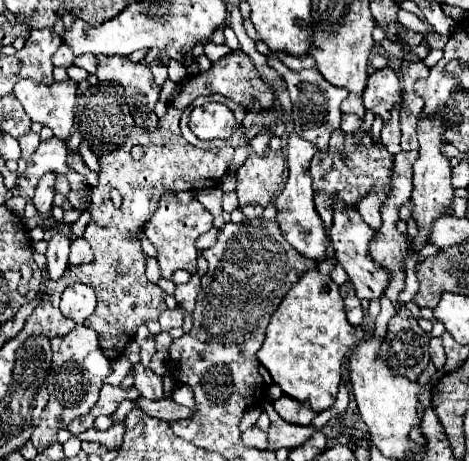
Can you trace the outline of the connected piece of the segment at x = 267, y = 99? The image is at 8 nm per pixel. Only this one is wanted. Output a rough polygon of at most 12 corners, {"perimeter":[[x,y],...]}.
{"perimeter":[[244,51],[228,53],[210,71],[214,91],[272,107],[274,91]]}

